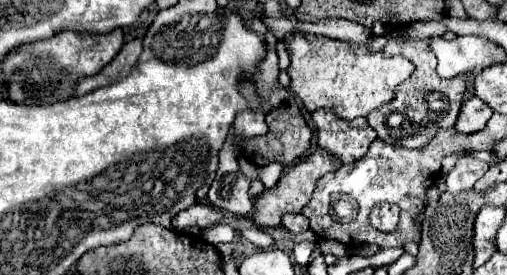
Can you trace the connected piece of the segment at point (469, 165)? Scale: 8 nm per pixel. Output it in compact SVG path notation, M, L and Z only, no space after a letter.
M462 157L462 159L456 163L456 167L448 173L448 177L446 177L446 187L448 187L450 193L458 193L458 191L470 189L470 187L474 187L474 183L476 183L486 171L488 171L487 162L472 159L472 157Z

